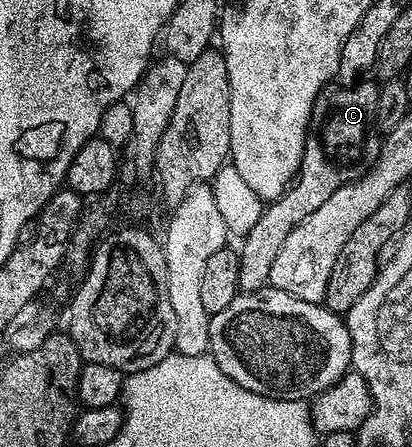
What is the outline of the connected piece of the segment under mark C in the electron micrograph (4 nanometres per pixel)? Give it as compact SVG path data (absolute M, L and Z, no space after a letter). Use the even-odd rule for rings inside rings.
M362 79L352 85L331 84L314 100L310 112L310 128L306 130L306 146L298 175L274 201L263 208L260 219L241 238L238 249L240 259L239 290L255 293L270 285L272 262L275 261L284 239L312 211L327 201L340 187L363 177L376 163L382 150L383 134L378 128L376 99L378 85Z

